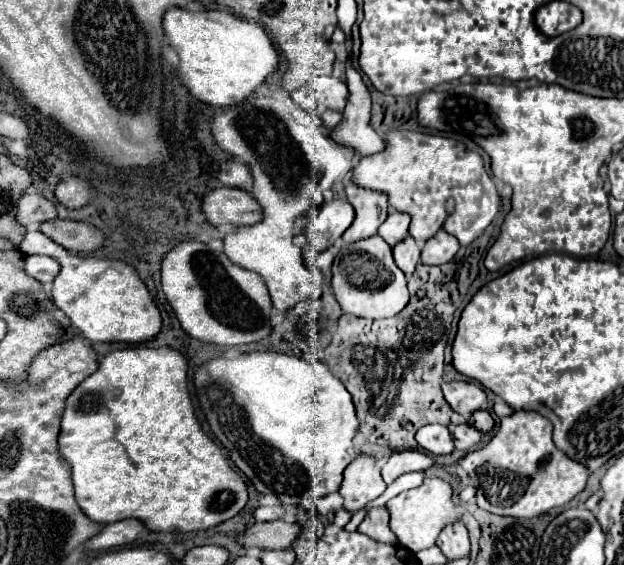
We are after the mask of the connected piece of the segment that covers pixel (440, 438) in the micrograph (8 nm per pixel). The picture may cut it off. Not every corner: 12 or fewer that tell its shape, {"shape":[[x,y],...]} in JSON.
{"shape":[[440,424],[422,426],[416,442],[430,454],[450,454],[452,436]]}

